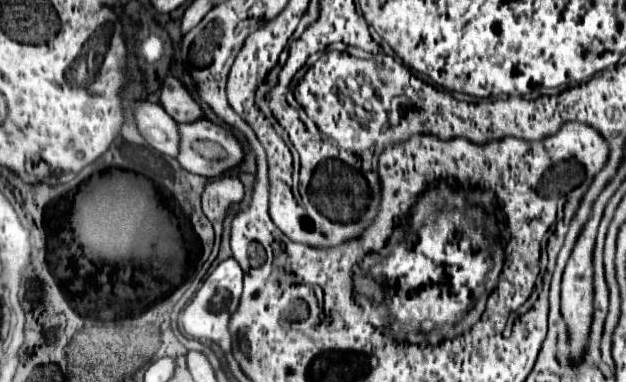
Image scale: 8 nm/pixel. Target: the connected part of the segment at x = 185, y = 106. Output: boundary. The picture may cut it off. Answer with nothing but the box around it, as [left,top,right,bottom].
[160,75,204,123]

